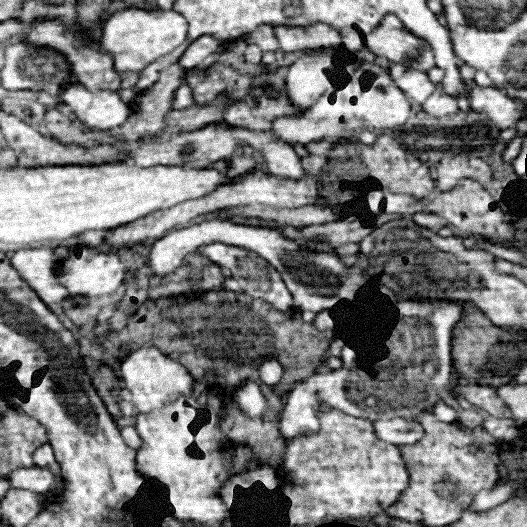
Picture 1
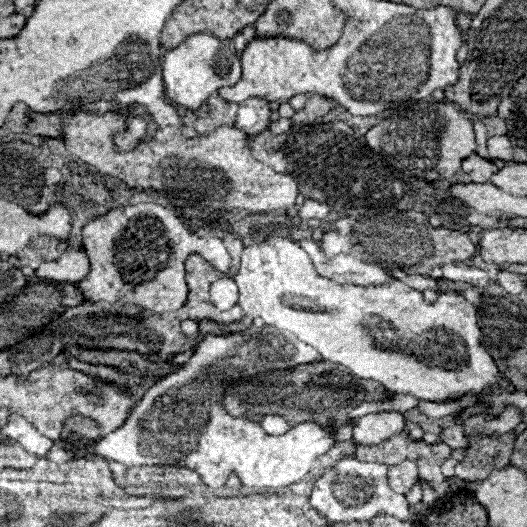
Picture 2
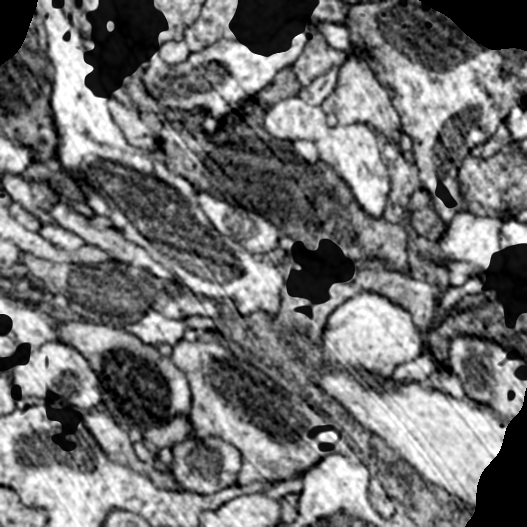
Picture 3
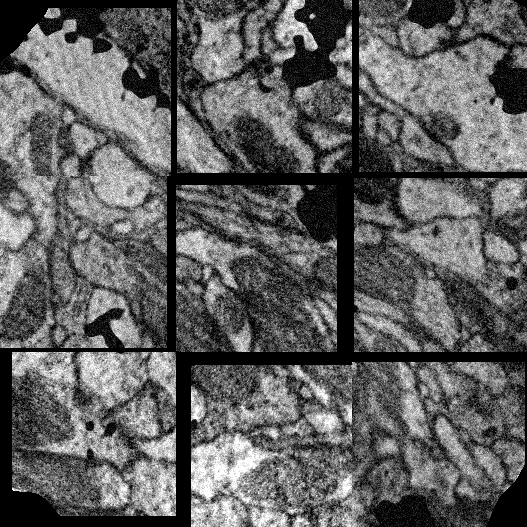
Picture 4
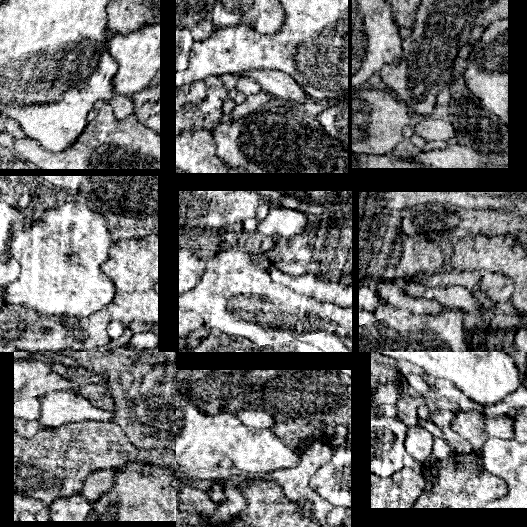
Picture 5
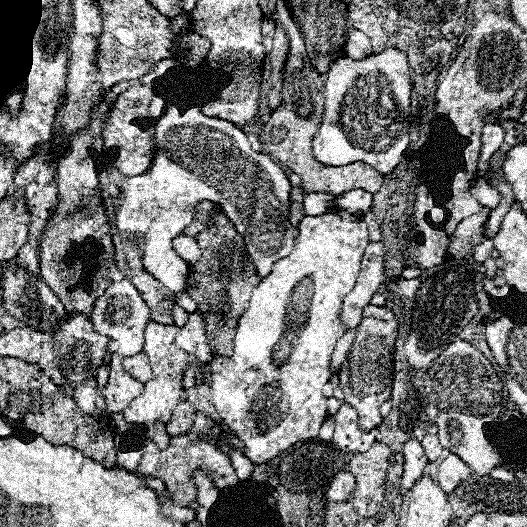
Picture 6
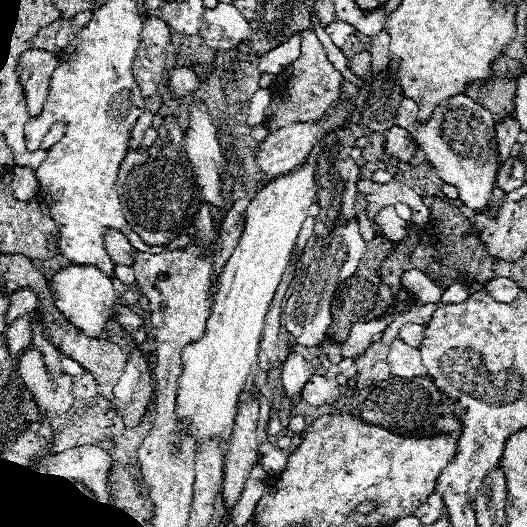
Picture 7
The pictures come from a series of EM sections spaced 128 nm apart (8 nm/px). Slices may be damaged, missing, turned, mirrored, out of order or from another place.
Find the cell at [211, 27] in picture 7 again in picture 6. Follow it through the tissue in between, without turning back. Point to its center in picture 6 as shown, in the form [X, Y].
[452, 471]

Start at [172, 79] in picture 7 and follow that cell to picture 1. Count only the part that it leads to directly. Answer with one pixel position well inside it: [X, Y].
[290, 40]

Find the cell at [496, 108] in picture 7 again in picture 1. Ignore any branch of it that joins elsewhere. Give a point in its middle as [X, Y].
[485, 353]

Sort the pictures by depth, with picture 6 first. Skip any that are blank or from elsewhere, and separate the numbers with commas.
6, 2, 5, 3, 4, 1, 7

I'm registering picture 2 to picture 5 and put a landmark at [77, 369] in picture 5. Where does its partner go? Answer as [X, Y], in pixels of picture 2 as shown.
[109, 383]

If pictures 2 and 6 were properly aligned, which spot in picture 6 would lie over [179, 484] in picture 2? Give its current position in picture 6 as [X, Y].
[127, 145]

